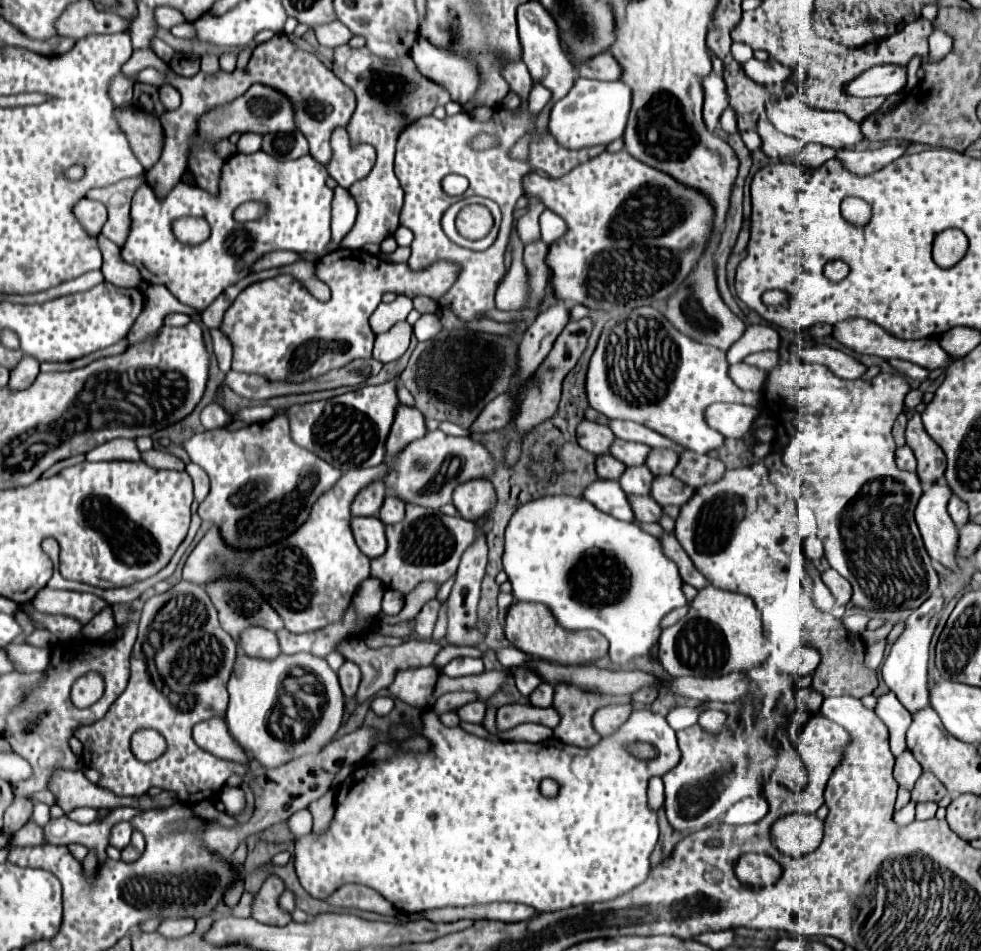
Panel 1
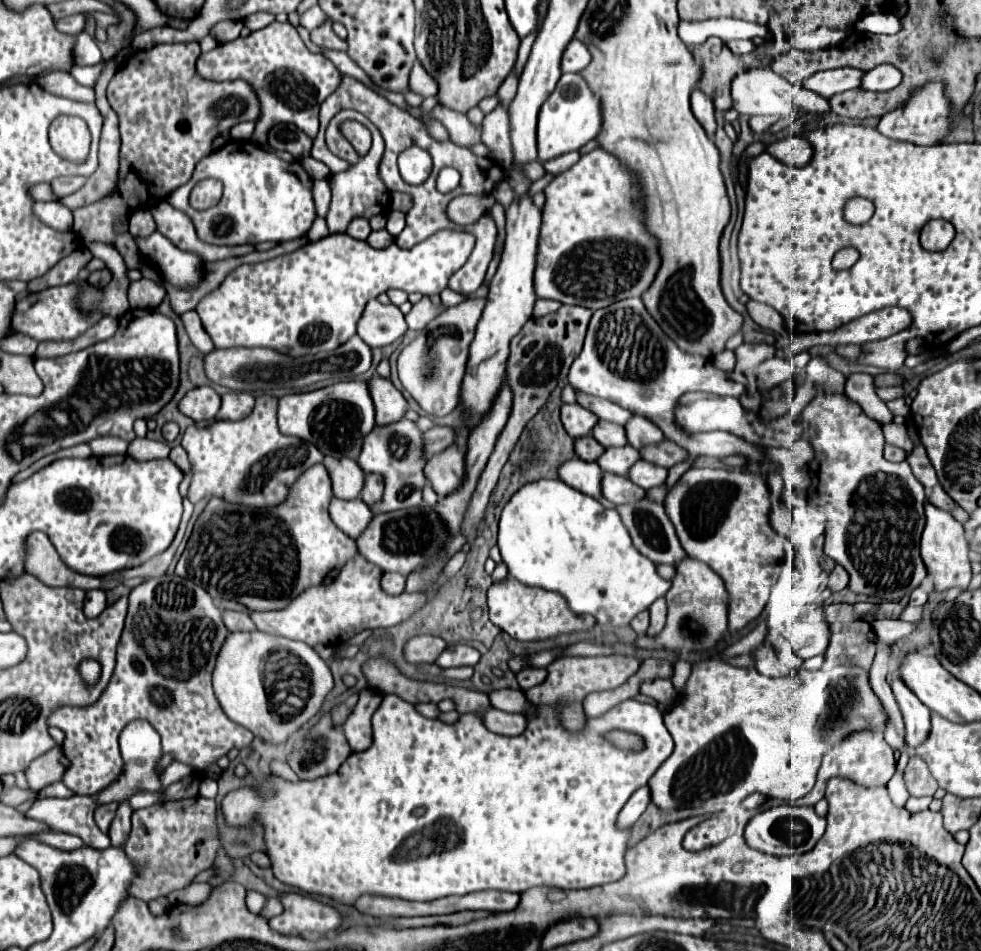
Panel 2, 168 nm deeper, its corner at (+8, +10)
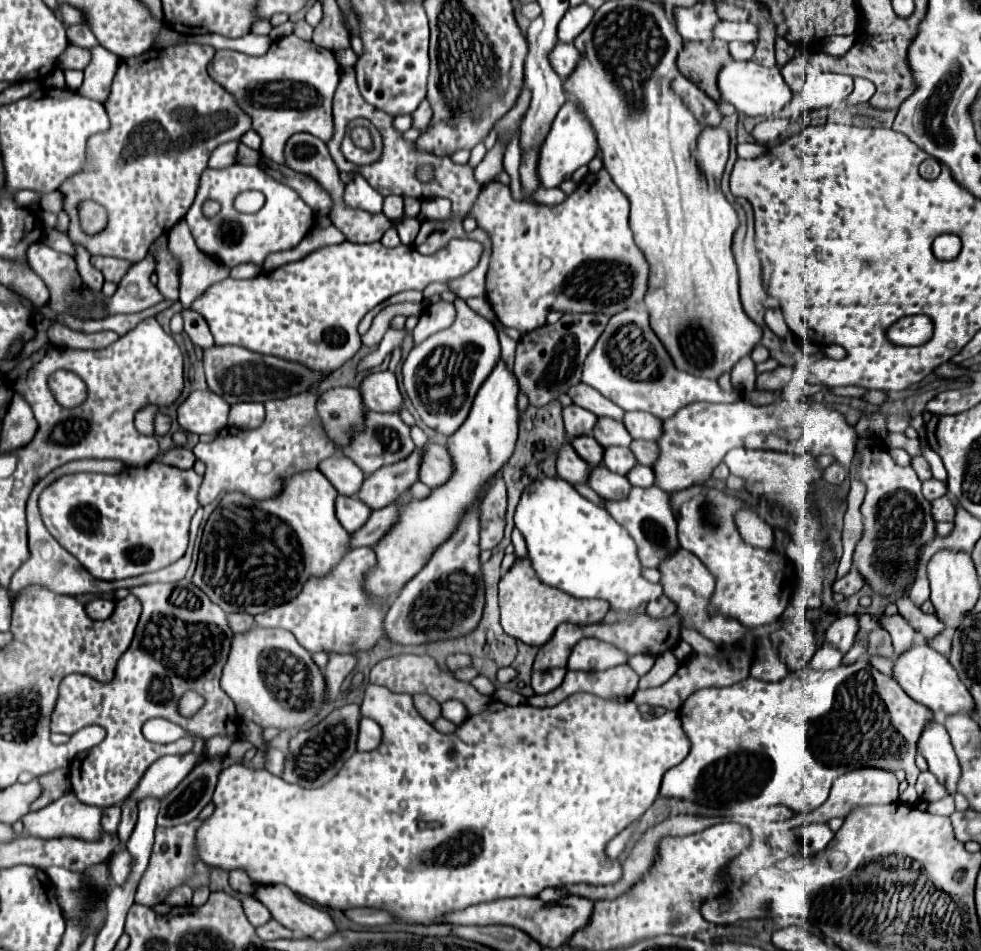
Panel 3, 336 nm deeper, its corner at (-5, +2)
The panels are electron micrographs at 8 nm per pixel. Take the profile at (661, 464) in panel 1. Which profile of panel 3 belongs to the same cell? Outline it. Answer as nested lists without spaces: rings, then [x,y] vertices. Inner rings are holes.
[[[628,412],[624,426],[628,428],[628,432],[634,440],[656,442],[662,436],[662,422],[648,412]]]

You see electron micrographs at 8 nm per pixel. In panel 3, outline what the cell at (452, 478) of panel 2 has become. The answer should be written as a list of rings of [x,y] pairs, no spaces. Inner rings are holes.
[[[426,444],[426,456],[420,468],[420,480],[430,488],[438,488],[446,484],[452,474],[454,474],[454,462],[450,458],[450,452],[438,444]]]

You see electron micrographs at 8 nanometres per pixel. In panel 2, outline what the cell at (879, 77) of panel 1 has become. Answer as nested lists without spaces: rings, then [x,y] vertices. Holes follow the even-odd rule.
[[[837,68],[837,70],[823,70],[815,72],[803,82],[803,88],[809,88],[811,92],[817,92],[819,96],[825,96],[827,100],[839,92],[859,88],[861,86],[863,72],[857,68]]]

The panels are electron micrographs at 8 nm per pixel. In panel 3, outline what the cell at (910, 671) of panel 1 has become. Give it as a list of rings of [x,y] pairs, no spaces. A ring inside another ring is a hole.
[[[928,722],[918,740],[918,752],[926,758],[930,772],[934,772],[938,780],[950,788],[950,794],[954,794],[960,776],[960,764],[944,724]]]

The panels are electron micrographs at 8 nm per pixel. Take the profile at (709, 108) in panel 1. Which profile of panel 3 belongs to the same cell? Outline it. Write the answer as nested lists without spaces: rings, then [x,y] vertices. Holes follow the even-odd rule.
[[[706,126],[702,130],[702,136],[698,138],[698,164],[702,164],[702,170],[708,176],[714,176],[714,180],[722,178],[726,160],[728,160],[728,148],[730,148],[730,136],[728,130],[720,126]]]

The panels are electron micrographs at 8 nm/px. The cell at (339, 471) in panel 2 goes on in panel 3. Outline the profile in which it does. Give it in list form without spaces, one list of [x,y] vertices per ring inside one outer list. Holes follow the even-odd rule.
[[[330,456],[324,460],[318,470],[334,484],[342,496],[356,496],[364,482],[364,472],[348,456]]]

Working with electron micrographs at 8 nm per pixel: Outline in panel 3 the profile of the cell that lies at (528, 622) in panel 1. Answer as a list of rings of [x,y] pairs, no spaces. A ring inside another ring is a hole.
[[[524,560],[524,562],[516,562],[500,580],[500,622],[502,622],[502,628],[508,636],[516,638],[516,640],[522,640],[524,644],[528,646],[544,646],[556,632],[556,628],[562,624],[562,622],[572,622],[572,624],[598,624],[604,620],[608,612],[608,606],[604,604],[604,600],[578,600],[578,598],[572,598],[570,594],[564,594],[562,590],[556,590],[556,588],[550,588],[546,584],[542,584],[536,576],[534,576],[534,570],[530,568],[530,560]]]

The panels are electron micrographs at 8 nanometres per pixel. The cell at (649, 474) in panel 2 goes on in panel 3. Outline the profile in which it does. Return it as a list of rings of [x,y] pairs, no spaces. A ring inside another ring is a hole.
[[[638,464],[638,468],[634,468],[634,472],[630,472],[628,480],[632,482],[632,486],[642,486],[642,488],[650,488],[656,484],[656,476],[652,468],[646,468],[642,464]]]

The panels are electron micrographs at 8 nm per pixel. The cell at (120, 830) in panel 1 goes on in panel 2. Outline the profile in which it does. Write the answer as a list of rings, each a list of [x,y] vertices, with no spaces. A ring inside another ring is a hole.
[[[111,802],[111,804],[103,804],[103,806],[99,806],[95,810],[95,822],[97,822],[97,826],[99,826],[101,832],[107,832],[109,830],[109,824],[115,818],[117,806],[119,806],[117,802]]]

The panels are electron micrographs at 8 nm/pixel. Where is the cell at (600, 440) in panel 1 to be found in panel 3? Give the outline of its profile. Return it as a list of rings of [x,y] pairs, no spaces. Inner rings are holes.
[[[576,404],[564,408],[564,426],[566,426],[566,432],[570,438],[578,438],[578,436],[590,436],[596,422],[598,422],[598,416],[594,416],[592,412],[584,410],[584,408],[578,408]]]

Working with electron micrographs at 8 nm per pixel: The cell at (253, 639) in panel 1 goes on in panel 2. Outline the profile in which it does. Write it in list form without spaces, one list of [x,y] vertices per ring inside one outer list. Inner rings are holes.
[[[223,610],[223,622],[229,632],[237,630],[255,630],[255,624],[249,620],[247,612],[233,612],[233,610]]]

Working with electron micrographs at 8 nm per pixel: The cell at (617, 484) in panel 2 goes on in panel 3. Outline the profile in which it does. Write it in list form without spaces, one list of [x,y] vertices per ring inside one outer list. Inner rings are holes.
[[[598,466],[598,468],[592,468],[592,472],[590,472],[590,488],[594,492],[598,492],[604,500],[618,502],[630,494],[632,484],[628,482],[626,476],[618,476],[618,474],[610,472],[608,468]]]

